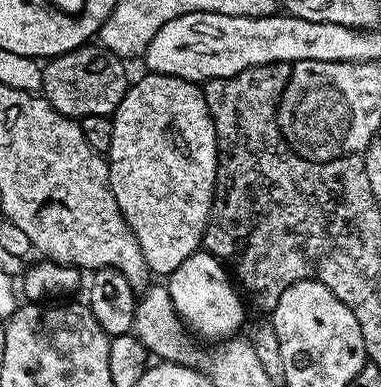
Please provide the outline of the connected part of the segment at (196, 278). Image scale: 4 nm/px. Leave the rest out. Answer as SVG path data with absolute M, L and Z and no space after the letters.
M204 250L197 251L187 258L168 277L167 285L173 306L184 323L205 338L225 340L235 335L245 322L246 303L221 259Z

